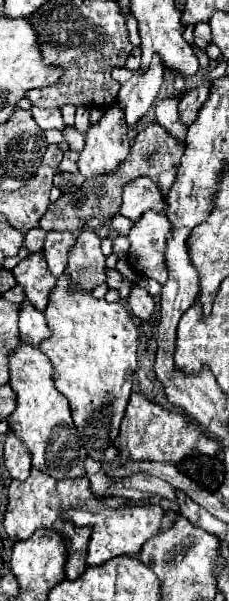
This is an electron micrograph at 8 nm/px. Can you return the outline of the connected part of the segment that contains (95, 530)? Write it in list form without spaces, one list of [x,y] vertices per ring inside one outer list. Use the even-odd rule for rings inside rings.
[[[147,504],[143,508],[105,508],[105,512],[85,512],[85,510],[65,510],[65,520],[73,520],[75,526],[89,526],[91,540],[87,546],[87,564],[99,566],[107,560],[121,556],[121,554],[139,554],[145,540],[159,532],[159,524],[163,518],[163,510],[157,504]]]

